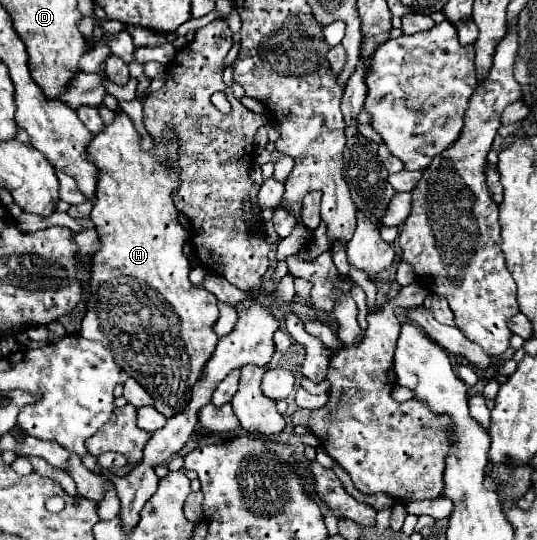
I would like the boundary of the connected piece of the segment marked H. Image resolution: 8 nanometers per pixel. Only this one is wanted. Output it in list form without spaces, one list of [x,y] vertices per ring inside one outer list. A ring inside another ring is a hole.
[[[117,114],[113,124],[105,126],[101,134],[93,136],[87,154],[89,160],[99,168],[97,182],[97,202],[91,212],[91,220],[101,236],[103,248],[93,256],[91,268],[91,298],[85,320],[81,324],[81,336],[89,340],[99,340],[111,350],[119,368],[135,378],[155,400],[155,408],[173,418],[189,404],[191,388],[203,378],[205,362],[211,358],[217,334],[213,330],[219,310],[217,298],[199,290],[189,282],[189,262],[183,254],[183,244],[187,240],[187,230],[177,218],[177,208],[173,204],[173,190],[179,186],[177,172],[161,164],[153,152],[143,152],[139,148],[139,134],[127,114]]]

